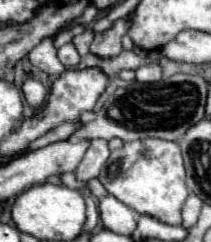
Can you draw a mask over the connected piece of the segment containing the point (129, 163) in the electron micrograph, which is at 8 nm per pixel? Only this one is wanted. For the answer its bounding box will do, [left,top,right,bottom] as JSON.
[99,138,189,224]

